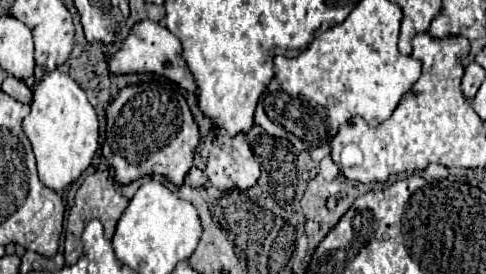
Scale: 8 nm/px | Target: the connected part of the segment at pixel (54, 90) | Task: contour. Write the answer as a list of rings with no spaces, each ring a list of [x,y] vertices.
[[[60,70],[44,74],[36,84],[32,112],[24,118],[22,128],[32,144],[40,180],[54,192],[62,192],[66,186],[76,182],[98,150],[96,110],[90,106],[86,92]]]

